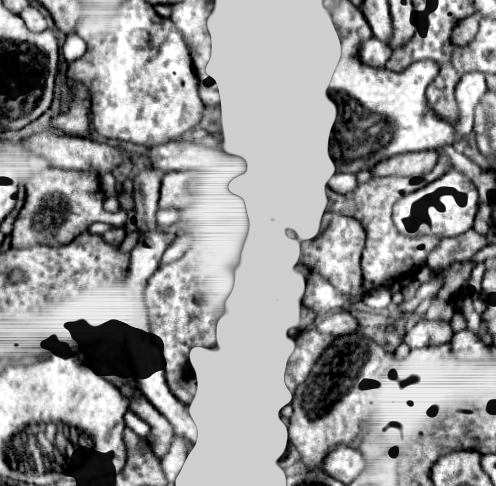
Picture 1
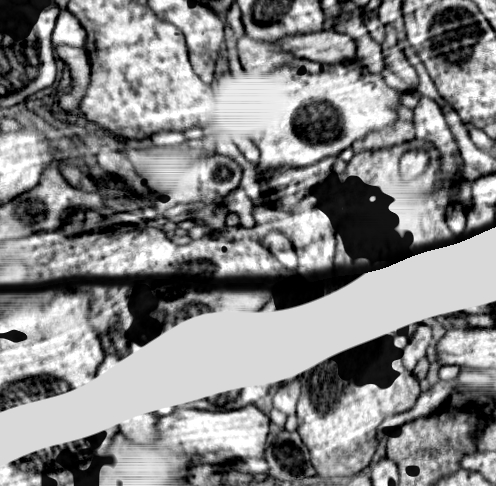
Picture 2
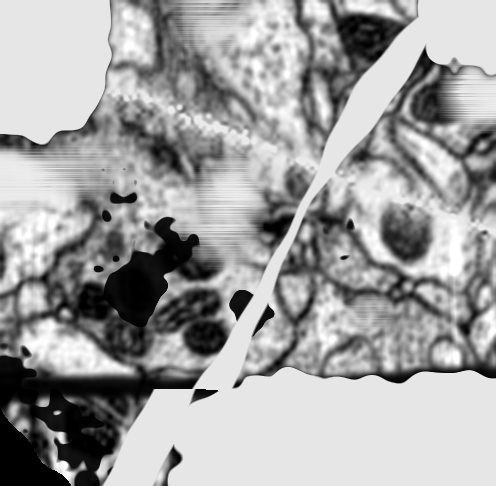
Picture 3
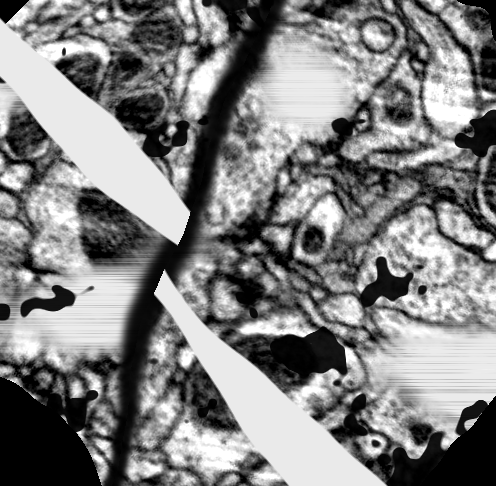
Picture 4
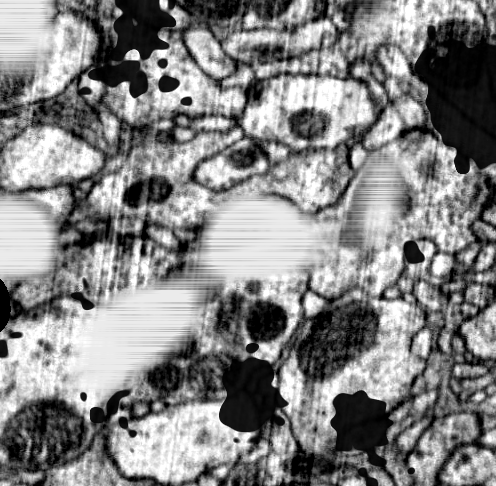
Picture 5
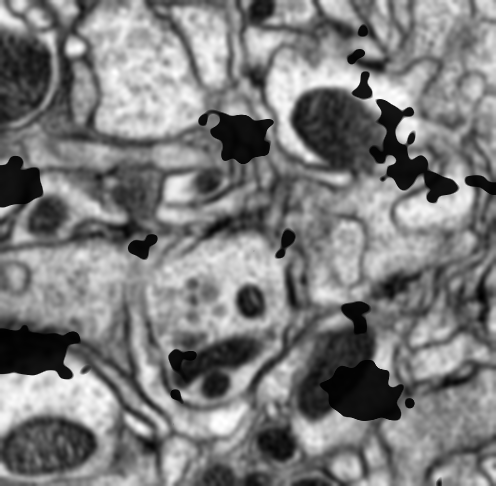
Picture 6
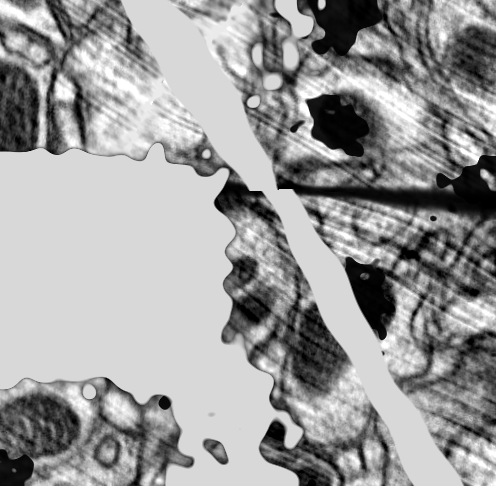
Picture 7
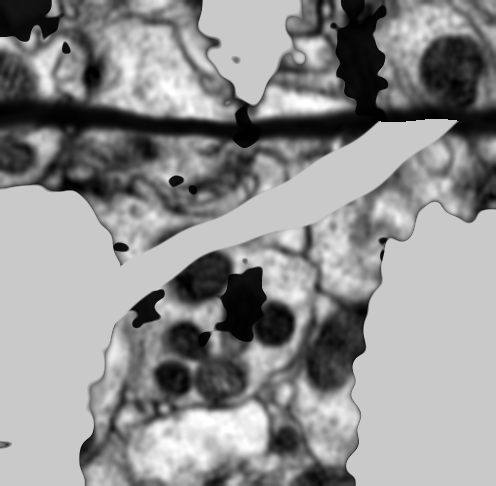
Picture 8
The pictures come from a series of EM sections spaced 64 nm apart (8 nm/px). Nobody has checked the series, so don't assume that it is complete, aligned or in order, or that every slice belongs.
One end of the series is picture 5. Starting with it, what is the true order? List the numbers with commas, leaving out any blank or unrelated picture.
5, 8, 3, 2, 7, 4, 6, 1

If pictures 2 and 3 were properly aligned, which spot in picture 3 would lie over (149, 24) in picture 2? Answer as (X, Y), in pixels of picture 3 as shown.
(289, 19)

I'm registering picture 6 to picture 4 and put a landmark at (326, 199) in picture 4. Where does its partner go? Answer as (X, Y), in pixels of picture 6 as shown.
(172, 199)

